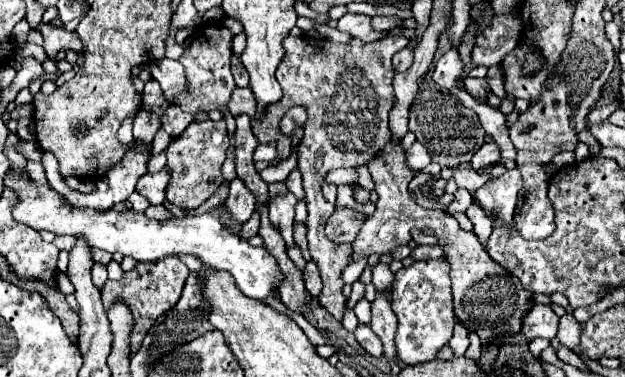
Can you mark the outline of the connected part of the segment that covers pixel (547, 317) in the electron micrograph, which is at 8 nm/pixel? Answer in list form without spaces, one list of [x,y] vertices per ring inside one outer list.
[[[534,303],[532,311],[524,317],[524,335],[526,339],[530,337],[546,337],[552,339],[556,337],[558,331],[558,315],[542,303]]]

